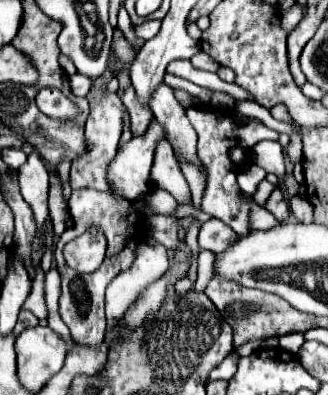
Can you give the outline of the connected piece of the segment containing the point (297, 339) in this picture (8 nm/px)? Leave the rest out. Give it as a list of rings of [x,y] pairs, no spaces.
[[[295,332],[295,334],[285,334],[285,336],[281,336],[279,342],[281,342],[281,348],[283,348],[283,350],[289,350],[289,352],[297,354],[299,348],[301,348],[301,344],[305,342],[305,338],[303,338],[301,332]]]

